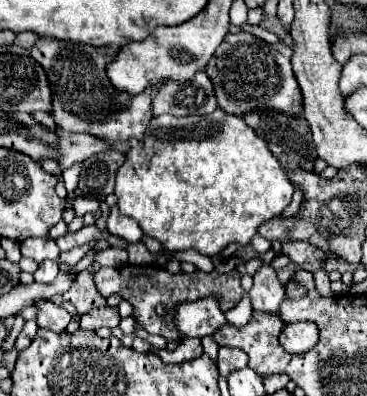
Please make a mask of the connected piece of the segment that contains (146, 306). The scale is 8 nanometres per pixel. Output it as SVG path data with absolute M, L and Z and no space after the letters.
M125 264L125 268L99 268L95 274L95 286L103 298L109 298L111 294L119 294L123 300L131 302L133 306L133 318L137 320L139 326L143 326L149 334L161 334L167 340L181 340L183 336L177 336L177 328L173 328L173 320L161 318L161 324L157 326L157 314L153 312L157 304L165 304L165 308L173 308L173 304L183 304L183 302L193 302L201 300L209 294L217 294L221 312L227 312L237 306L237 302L243 298L243 288L241 288L241 274L237 270L229 274L221 274L217 270L213 272L201 272L195 270L191 274L179 272L171 274L159 266L135 266L135 264Z

